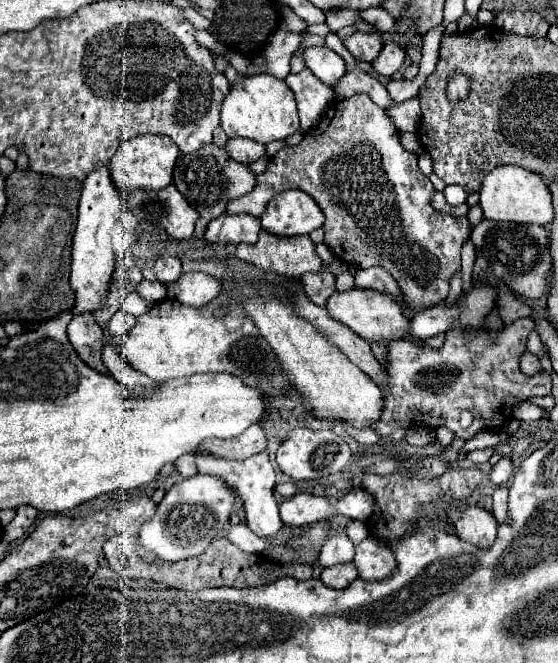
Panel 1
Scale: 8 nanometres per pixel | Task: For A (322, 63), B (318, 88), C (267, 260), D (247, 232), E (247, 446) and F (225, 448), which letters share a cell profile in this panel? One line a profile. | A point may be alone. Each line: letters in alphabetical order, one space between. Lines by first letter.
A
B
C
D
E F

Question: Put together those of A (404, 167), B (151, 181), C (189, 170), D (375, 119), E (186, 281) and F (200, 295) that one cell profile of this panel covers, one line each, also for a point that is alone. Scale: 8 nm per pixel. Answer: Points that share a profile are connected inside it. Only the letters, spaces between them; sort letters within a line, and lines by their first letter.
A D
B
C
E F

